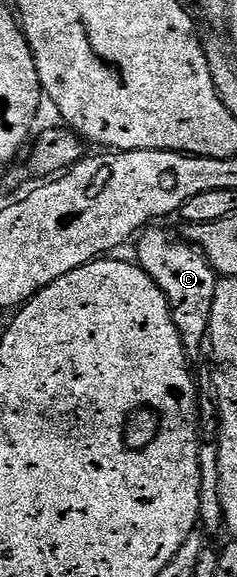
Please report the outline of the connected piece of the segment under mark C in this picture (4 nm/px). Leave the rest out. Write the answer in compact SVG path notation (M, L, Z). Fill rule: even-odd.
M151 225L137 236L138 256L136 262L164 293L174 318L176 329L186 347L187 356L198 355L207 346L210 337L212 301L216 301L219 274L206 260L206 255L193 243L178 239L162 225Z

